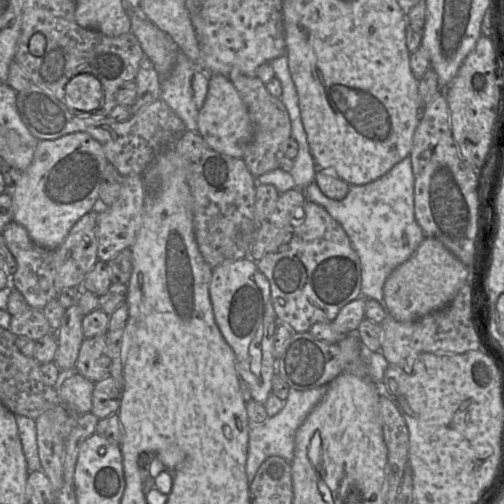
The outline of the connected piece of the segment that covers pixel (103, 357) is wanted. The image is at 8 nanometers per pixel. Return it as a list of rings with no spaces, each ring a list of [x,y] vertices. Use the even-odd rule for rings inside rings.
[[[106,334],[84,338],[76,361],[75,370],[96,383],[110,376],[111,358]]]

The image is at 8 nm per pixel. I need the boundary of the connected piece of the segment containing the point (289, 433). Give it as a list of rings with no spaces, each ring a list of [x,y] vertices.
[[[322,385],[311,390],[289,389],[283,409],[262,423],[250,423],[249,442],[246,461],[246,476],[250,483],[253,481],[261,464],[271,456],[279,456],[291,462],[294,457],[295,436],[298,428],[309,413],[319,404],[328,390],[328,385]]]

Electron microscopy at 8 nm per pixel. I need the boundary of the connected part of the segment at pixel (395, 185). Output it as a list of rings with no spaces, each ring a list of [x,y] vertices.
[[[409,155],[375,181],[363,185],[349,184],[349,192],[342,200],[334,200],[325,196],[315,181],[303,189],[306,201],[311,201],[324,207],[346,232],[360,259],[362,276],[361,296],[378,301],[385,315],[390,314],[383,294],[386,279],[397,266],[407,261],[413,255],[424,240],[424,233],[415,219],[414,184],[412,160]]]

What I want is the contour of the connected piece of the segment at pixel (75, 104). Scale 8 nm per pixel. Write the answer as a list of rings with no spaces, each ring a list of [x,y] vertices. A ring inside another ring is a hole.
[[[79,74],[66,84],[64,104],[67,108],[91,112],[100,107],[103,97],[103,86],[95,76]]]

